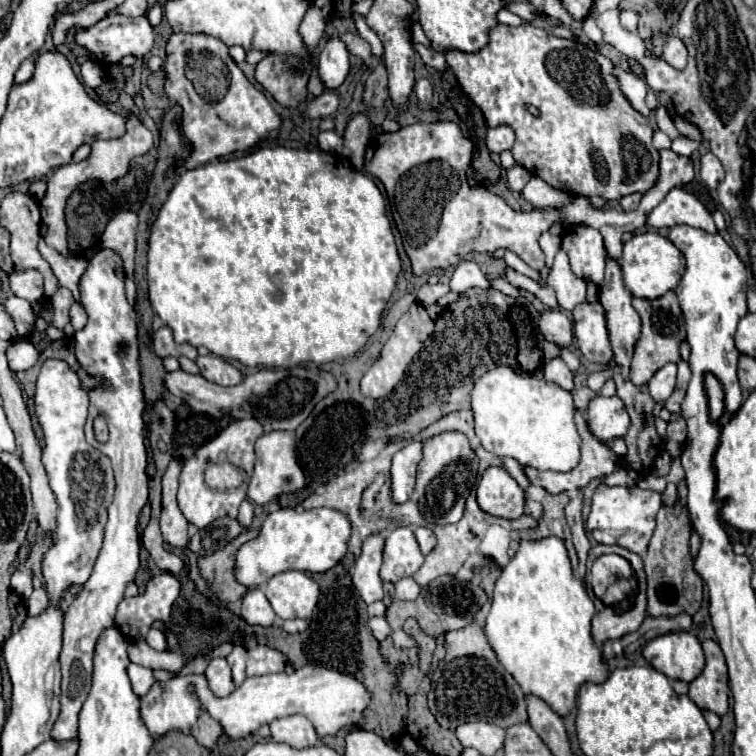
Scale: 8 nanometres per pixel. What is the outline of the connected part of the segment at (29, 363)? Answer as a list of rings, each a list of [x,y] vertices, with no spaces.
[[[17,337],[15,339],[15,343],[9,347],[9,351],[7,351],[7,359],[9,359],[9,367],[17,373],[17,371],[27,371],[27,369],[31,369],[35,363],[37,363],[37,357],[39,357],[39,353],[37,353],[37,349],[29,343],[29,341],[25,341],[25,339],[21,339],[21,337]]]

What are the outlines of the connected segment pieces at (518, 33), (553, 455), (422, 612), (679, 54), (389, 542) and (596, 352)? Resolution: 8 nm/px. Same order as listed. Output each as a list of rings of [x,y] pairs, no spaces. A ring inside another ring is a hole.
[[[521,23],[519,27],[495,25],[489,33],[489,43],[477,53],[447,49],[443,55],[461,89],[483,111],[487,127],[511,125],[517,137],[515,149],[511,149],[515,161],[551,187],[575,197],[599,195],[613,201],[631,193],[645,193],[655,185],[659,177],[659,153],[651,145],[653,129],[623,97],[617,79],[611,75],[611,59],[599,51],[587,49],[577,39],[561,39],[533,27],[531,23]],[[527,105],[539,107],[541,117],[533,117],[527,111]]]
[[[499,365],[487,373],[483,373],[483,377],[479,377],[479,381],[475,381],[473,389],[471,389],[471,409],[473,409],[473,417],[475,417],[475,433],[481,439],[481,445],[503,457],[513,457],[517,459],[521,465],[529,465],[535,469],[549,469],[549,471],[571,471],[575,469],[575,465],[579,463],[581,457],[581,437],[575,429],[573,423],[573,415],[575,415],[575,405],[573,405],[573,397],[569,391],[561,389],[555,383],[549,383],[541,376],[533,373],[513,371],[509,365]]]
[[[443,575],[443,577],[437,577],[435,581],[431,581],[427,587],[421,589],[421,595],[415,599],[415,601],[393,601],[389,607],[387,607],[387,623],[391,625],[391,639],[393,639],[393,645],[399,647],[399,637],[401,637],[401,625],[407,617],[413,617],[419,627],[431,635],[431,637],[437,637],[437,635],[443,635],[447,633],[449,629],[461,629],[469,623],[473,623],[473,617],[475,613],[481,609],[481,605],[487,603],[487,595],[485,591],[477,585],[477,583],[469,583],[469,581],[459,581],[457,577],[451,577],[451,575]]]
[[[669,35],[665,47],[663,47],[663,59],[675,67],[675,69],[685,69],[687,65],[687,49],[683,41],[677,35]]]
[[[395,527],[387,539],[383,549],[383,565],[381,565],[381,579],[383,581],[399,581],[403,577],[411,577],[423,565],[423,553],[411,527]]]
[[[581,303],[573,309],[573,333],[579,349],[591,363],[607,365],[613,359],[613,351],[607,339],[607,327],[601,303]]]

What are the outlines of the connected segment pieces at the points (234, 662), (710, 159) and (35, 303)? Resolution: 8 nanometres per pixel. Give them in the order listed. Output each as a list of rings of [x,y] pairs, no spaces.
[[[235,645],[235,649],[227,655],[227,663],[233,669],[235,685],[241,685],[245,681],[245,661],[247,661],[247,649],[243,645]]]
[[[705,153],[701,157],[701,167],[699,167],[699,175],[703,179],[703,183],[709,189],[717,189],[717,185],[725,179],[725,171],[721,167],[721,161],[713,155],[713,153]]]
[[[27,269],[27,271],[13,271],[9,275],[11,279],[11,291],[21,297],[27,299],[33,307],[35,313],[43,311],[47,307],[47,299],[43,297],[43,285],[37,283],[37,277],[41,277],[39,271],[35,269]]]

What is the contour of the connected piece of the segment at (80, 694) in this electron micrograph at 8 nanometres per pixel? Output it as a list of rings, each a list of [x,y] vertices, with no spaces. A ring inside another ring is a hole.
[[[101,249],[89,259],[85,273],[79,279],[81,305],[85,307],[89,321],[81,331],[75,331],[75,357],[87,375],[99,377],[101,385],[89,391],[91,413],[85,425],[87,441],[105,453],[115,471],[115,497],[109,507],[109,521],[105,527],[105,541],[89,581],[81,593],[69,605],[65,613],[63,651],[61,651],[61,713],[51,729],[55,741],[77,739],[77,717],[91,689],[93,653],[99,633],[115,625],[115,609],[123,599],[125,587],[133,581],[139,569],[139,535],[137,521],[139,511],[149,501],[149,479],[145,473],[145,429],[143,429],[143,391],[141,391],[141,367],[137,349],[137,313],[125,299],[125,273],[123,261],[111,249]],[[103,413],[109,427],[109,441],[99,443],[93,435],[93,419]]]

